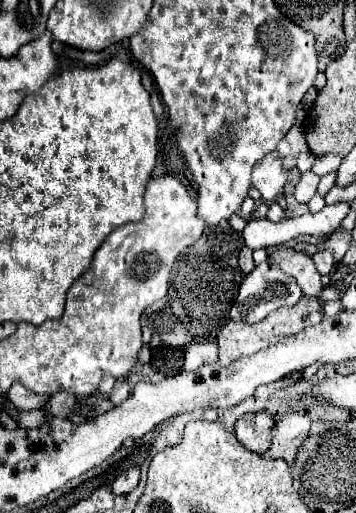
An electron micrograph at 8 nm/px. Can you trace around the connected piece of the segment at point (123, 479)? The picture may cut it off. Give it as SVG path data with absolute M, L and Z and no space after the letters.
M133 466L133 468L121 472L121 474L115 478L115 482L113 482L113 486L111 486L111 492L113 492L115 496L129 494L129 492L137 486L137 482L139 482L139 466Z

